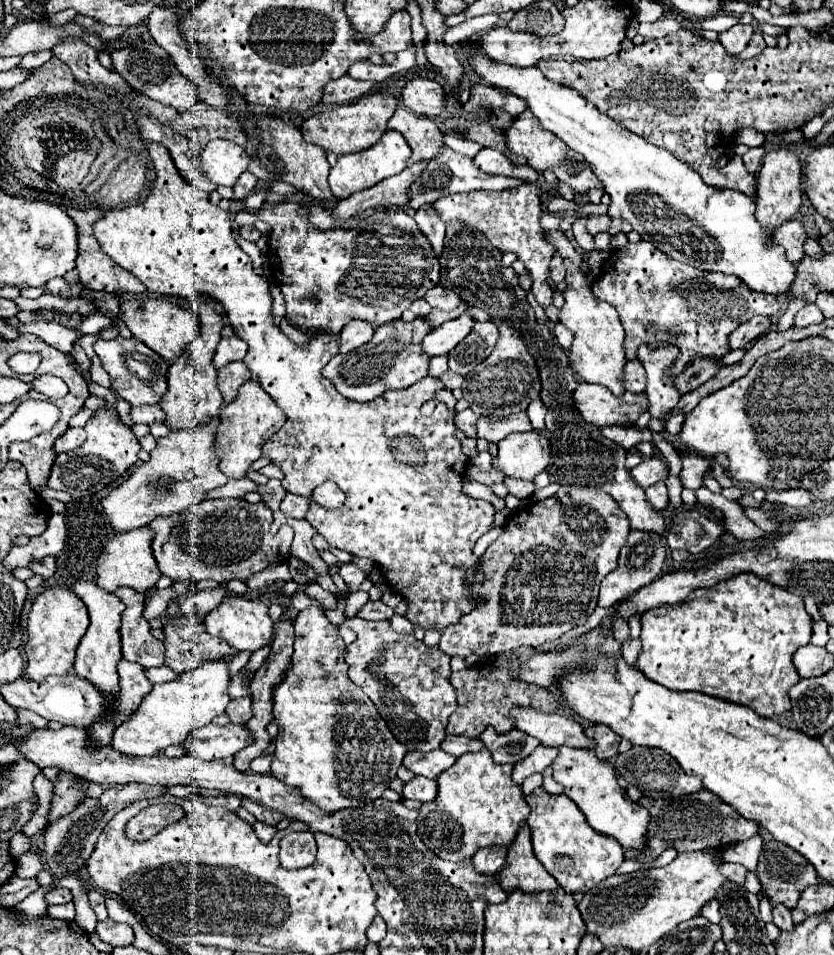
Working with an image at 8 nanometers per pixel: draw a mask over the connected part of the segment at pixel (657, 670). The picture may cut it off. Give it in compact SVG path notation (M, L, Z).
M740 573L720 581L716 587L696 589L684 603L664 605L642 615L642 653L638 669L658 685L672 691L700 691L732 703L746 705L762 717L776 717L790 711L788 691L800 681L792 655L812 637L812 619L798 595L770 585L752 573Z

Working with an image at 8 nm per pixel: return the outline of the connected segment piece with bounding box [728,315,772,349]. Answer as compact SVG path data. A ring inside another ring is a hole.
M764 315L752 317L748 323L742 323L736 331L732 331L732 335L728 335L730 349L742 349L750 345L754 339L762 337L770 329L770 325L772 325L770 317L764 317Z

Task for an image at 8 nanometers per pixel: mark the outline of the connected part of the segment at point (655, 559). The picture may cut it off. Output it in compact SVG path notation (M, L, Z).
M630 531L628 543L620 551L616 571L608 573L604 583L600 585L598 607L612 607L614 603L628 597L632 591L652 583L660 575L660 571L664 567L664 559L666 559L666 543L662 537L658 537L654 533L646 533L646 531Z

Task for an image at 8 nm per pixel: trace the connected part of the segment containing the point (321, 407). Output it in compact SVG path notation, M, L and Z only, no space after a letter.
M146 141L146 149L150 153L150 159L154 163L154 171L156 171L156 179L152 181L150 185L150 193L148 197L144 197L140 201L140 205L128 205L128 207L122 207L122 209L108 209L104 213L102 219L98 219L94 223L94 235L100 243L100 247L104 249L104 253L108 253L120 267L124 267L126 271L130 271L132 275L136 275L150 293L160 293L160 295L178 295L178 297L190 297L190 299L196 299L198 295L210 295L214 297L216 301L220 301L224 305L224 311L226 315L230 317L230 325L234 327L234 333L244 339L248 343L248 353L244 357L244 363L248 365L248 369L252 371L254 377L258 377L262 389L276 401L276 405L286 413L286 423L284 427L270 437L268 443L264 443L262 447L262 455L268 457L272 461L272 465L280 467L282 473L284 473L284 479L282 479L282 487L288 491L288 493L294 493L294 495L304 495L304 497L310 497L312 491L324 483L324 481L334 481L346 495L346 501L344 501L344 507L338 507L338 509L326 509L322 505L310 505L308 509L308 515L306 515L306 521L322 535L326 537L326 541L330 543L330 547L336 547L336 549L342 549L342 551L348 551L356 557L368 557L372 561L376 561L382 569L384 569L384 577L388 583L392 583L392 589L398 591L406 601L410 601L410 607L406 611L406 617L412 621L412 623L418 623L420 627L424 629L430 629L430 627L436 627L438 631L442 631L446 625L450 623L456 623L460 619L460 615L468 613L474 605L472 601L472 595L470 595L470 583L472 581L480 581L482 577L480 575L474 575L474 569L478 565L478 557L472 555L472 547L474 543L478 541L478 537L482 537L492 521L494 521L494 505L488 503L488 501L480 501L480 499L472 499L468 495L462 493L462 477L464 477L464 469L468 465L468 459L466 455L462 453L460 449L460 441L454 437L454 421L452 421L452 415L448 413L446 405L444 403L438 403L434 407L434 411L430 415L424 415L422 413L422 405L432 401L434 399L434 391L444 387L440 379L434 379L434 377L426 377L418 383L414 383L412 387L406 387L402 391L386 391L382 397L376 397L372 401L366 401L366 403L356 403L356 401L350 401L346 399L344 395L340 395L336 391L336 387L326 379L322 377L322 367L338 353L338 343L334 341L332 335L326 335L326 333L316 333L310 337L310 343L308 347L298 347L296 343L292 343L278 327L274 327L272 323L272 297L270 297L270 289L268 289L268 281L264 277L260 277L258 273L254 273L254 267L252 267L252 259L240 249L240 245L236 243L234 235L232 235L232 225L230 225L230 219L228 219L228 213L222 211L220 207L212 205L210 199L208 199L208 193L204 191L198 191L196 187L192 187L184 177L178 175L176 171L176 165L172 163L172 157L168 155L168 149L160 143L152 143L152 141Z

